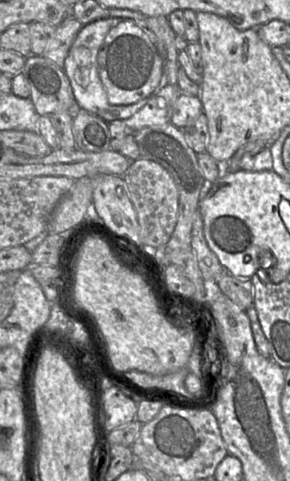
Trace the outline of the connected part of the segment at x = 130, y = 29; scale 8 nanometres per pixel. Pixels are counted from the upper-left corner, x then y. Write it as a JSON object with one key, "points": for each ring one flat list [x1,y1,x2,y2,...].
{"points":[[123,19,106,35,97,55,98,72,109,103,129,105,150,98,159,90,164,61,144,29,132,19]]}

